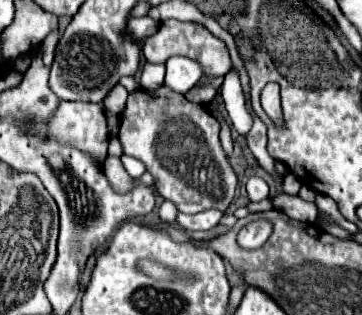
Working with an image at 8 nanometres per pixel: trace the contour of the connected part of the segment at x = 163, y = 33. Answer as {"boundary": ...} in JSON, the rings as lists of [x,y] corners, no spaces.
{"boundary":[[[166,19],[160,23],[158,31],[144,41],[142,49],[144,49],[144,57],[148,63],[164,63],[164,59],[174,57],[174,55],[190,57],[202,65],[202,71],[208,77],[222,77],[232,67],[226,43],[222,39],[214,37],[204,25],[198,25],[198,23],[184,23],[184,21],[176,21],[176,19]]]}

